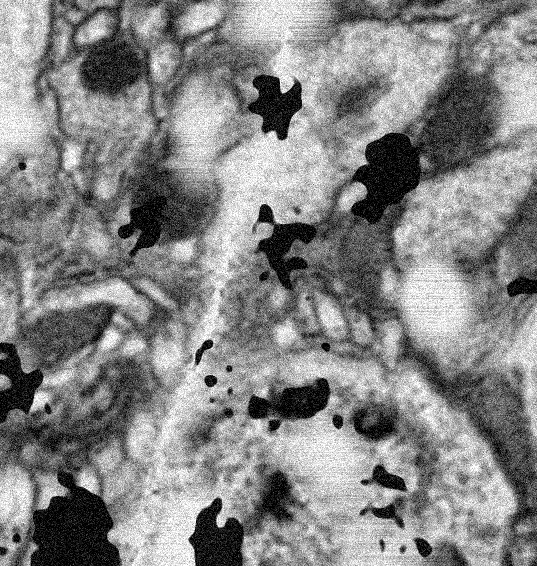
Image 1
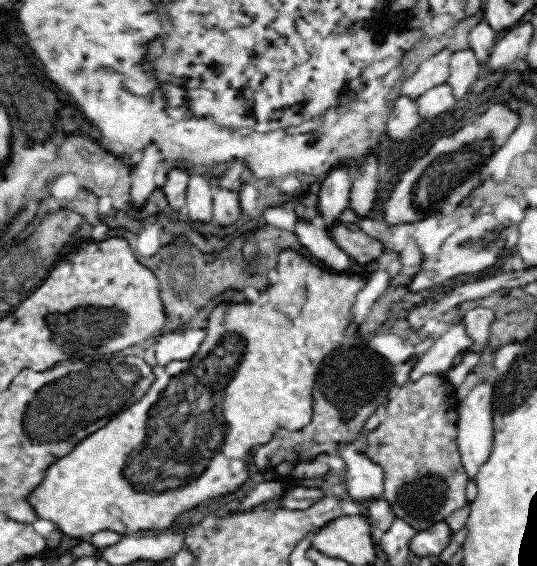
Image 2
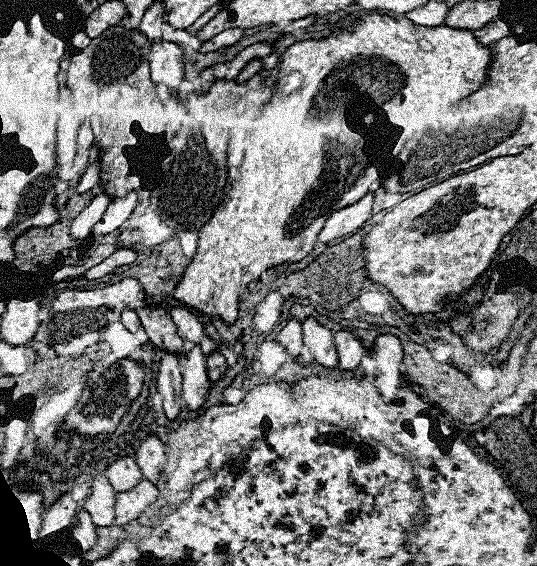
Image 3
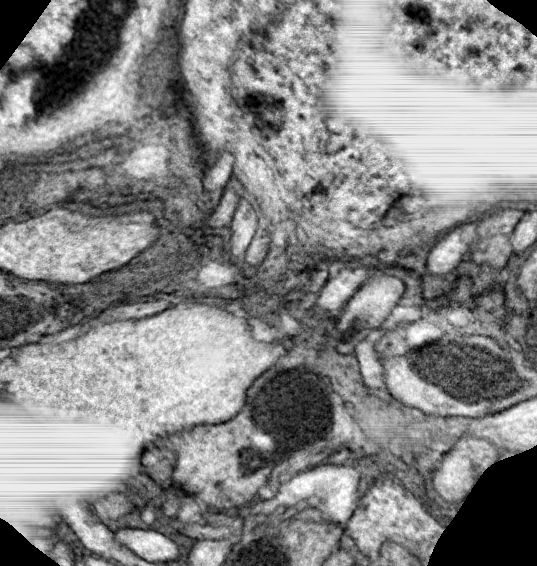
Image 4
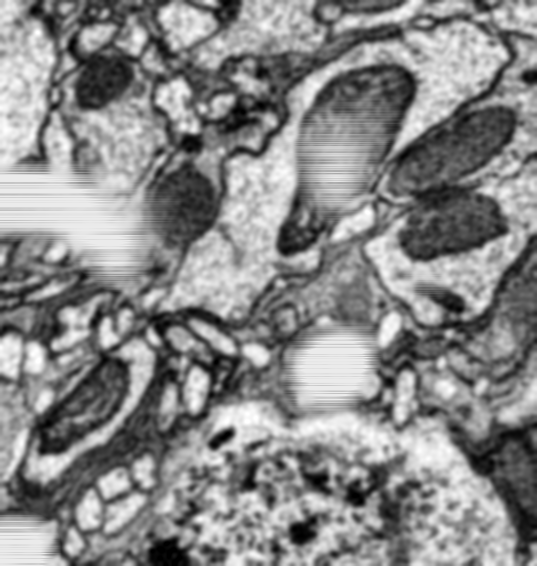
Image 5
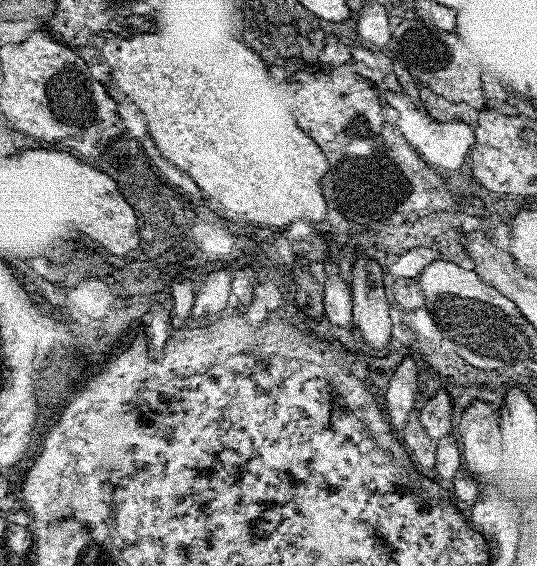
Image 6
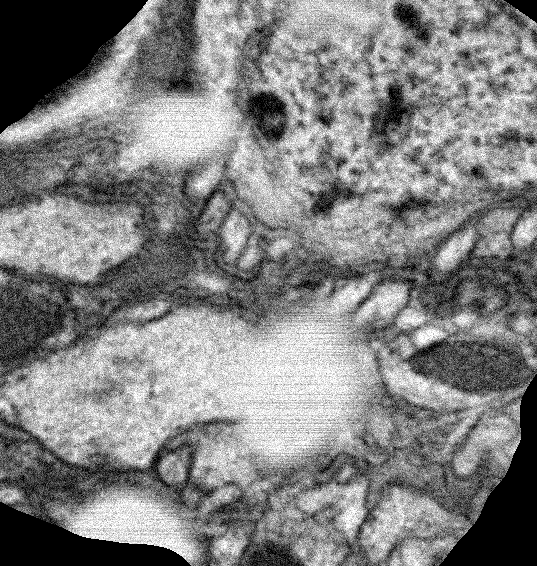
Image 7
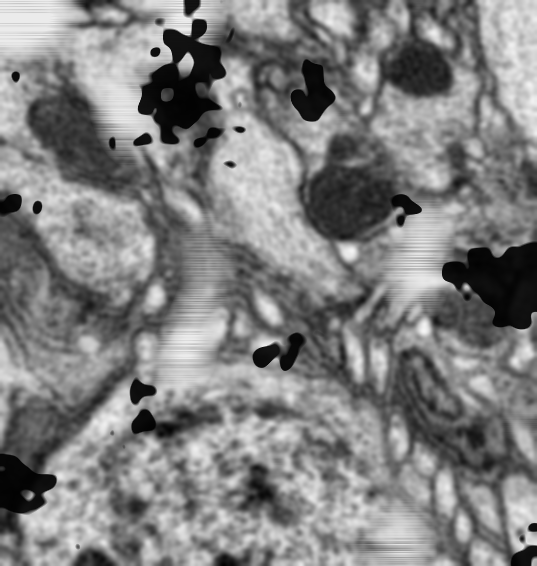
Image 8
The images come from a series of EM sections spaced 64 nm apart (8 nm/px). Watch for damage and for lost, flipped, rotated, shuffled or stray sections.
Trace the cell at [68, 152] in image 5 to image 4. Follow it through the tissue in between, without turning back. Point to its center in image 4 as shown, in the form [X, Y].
[337, 562]

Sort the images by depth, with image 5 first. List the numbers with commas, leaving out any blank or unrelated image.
5, 2, 3, 8, 1, 7, 4, 6

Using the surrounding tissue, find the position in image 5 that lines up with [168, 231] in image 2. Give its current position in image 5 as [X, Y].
[368, 327]

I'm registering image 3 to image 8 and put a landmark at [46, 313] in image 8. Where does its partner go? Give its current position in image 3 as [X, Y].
[493, 305]

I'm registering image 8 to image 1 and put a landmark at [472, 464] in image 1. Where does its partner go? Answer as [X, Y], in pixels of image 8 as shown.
[63, 473]

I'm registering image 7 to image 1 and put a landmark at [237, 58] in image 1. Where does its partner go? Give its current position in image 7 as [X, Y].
[172, 496]

